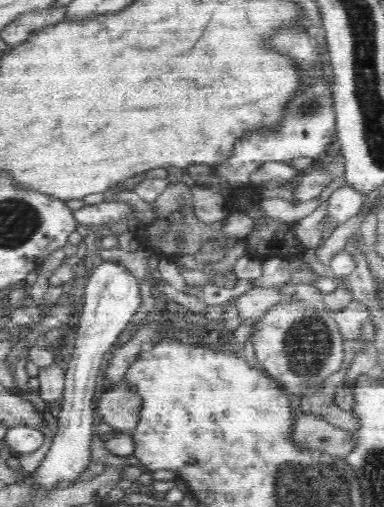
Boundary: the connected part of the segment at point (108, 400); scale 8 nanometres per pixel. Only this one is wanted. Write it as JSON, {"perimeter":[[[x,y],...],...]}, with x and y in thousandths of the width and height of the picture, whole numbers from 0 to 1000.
{"perimeter":[[[320,748],[315,753],[294,759],[286,771],[258,773],[250,787],[250,821],[284,836],[297,852],[341,850],[354,846],[365,824],[365,811],[372,809],[372,793],[354,775],[344,775],[336,757]]]}

